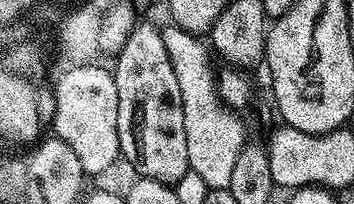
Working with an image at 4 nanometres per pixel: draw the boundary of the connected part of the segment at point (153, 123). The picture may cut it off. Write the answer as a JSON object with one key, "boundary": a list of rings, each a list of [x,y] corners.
{"boundary":[[[138,23],[116,53],[117,68],[112,69],[115,90],[119,94],[119,146],[120,155],[137,171],[138,177],[176,185],[189,171],[186,129],[183,127],[183,101],[179,90],[177,72],[172,66],[165,45],[165,33],[153,24]]]}

